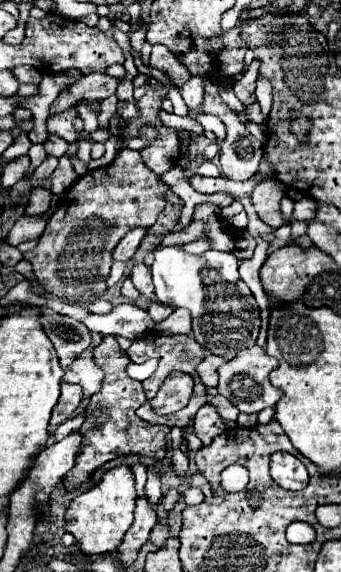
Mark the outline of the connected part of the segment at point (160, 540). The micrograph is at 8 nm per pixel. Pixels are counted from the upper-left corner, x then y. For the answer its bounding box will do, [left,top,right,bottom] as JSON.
[151,523,169,547]

